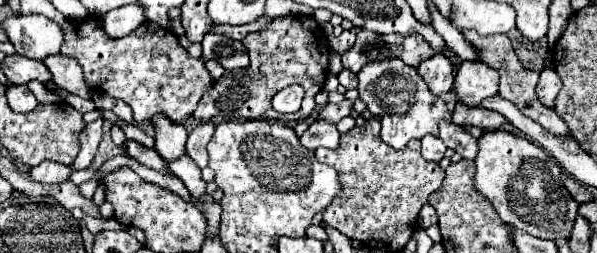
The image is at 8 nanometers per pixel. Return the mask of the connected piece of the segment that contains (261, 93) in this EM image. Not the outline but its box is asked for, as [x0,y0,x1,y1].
[193,16,329,122]

